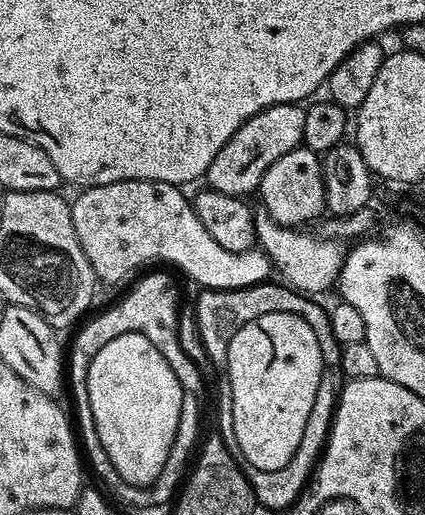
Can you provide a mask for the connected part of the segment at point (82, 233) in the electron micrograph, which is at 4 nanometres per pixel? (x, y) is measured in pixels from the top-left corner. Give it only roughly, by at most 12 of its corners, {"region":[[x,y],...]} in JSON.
{"region":[[169,182],[90,186],[75,236],[98,283],[148,262],[198,287],[270,277],[260,249],[227,252]]}

